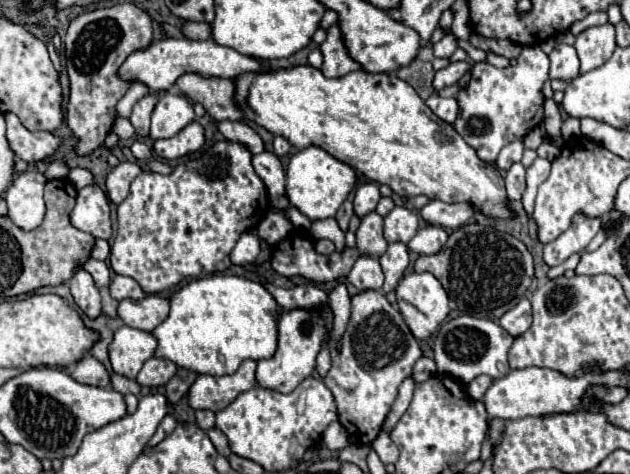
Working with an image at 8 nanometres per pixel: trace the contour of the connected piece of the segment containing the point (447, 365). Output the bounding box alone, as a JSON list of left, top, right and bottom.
[433,316,513,384]

